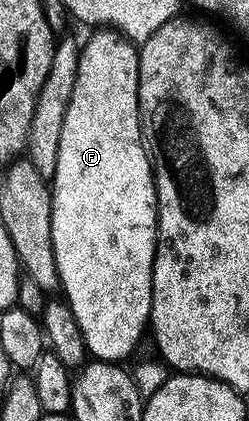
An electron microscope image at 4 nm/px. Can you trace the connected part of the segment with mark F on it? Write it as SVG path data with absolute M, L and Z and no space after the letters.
M100 27L95 30L96 33L88 42L83 42L80 50L80 58L78 59L78 75L74 83L74 95L70 99L70 107L66 113L66 123L62 125L62 139L58 145L58 163L56 164L56 173L50 179L50 188L52 191L52 238L54 239L54 259L58 263L58 275L62 286L63 296L66 298L68 305L74 311L78 319L78 327L84 336L84 342L88 348L89 354L97 361L115 361L123 362L123 357L128 357L136 349L136 344L140 341L140 336L146 333L150 325L152 316L152 264L154 263L154 255L156 254L156 178L152 172L152 163L150 160L149 150L146 148L145 138L142 136L142 122L140 120L140 54L137 46L129 41L122 33L116 32L111 27Z

